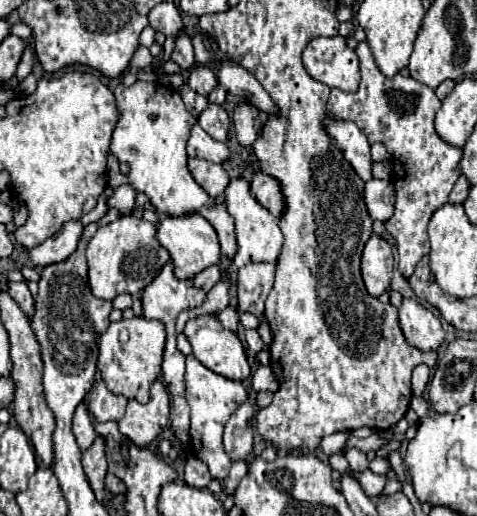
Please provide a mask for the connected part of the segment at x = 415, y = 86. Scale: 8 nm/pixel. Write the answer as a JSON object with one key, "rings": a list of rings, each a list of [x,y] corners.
{"rings":[[[367,41],[359,43],[355,49],[361,61],[361,85],[355,93],[343,93],[333,89],[327,101],[327,111],[333,117],[353,121],[365,137],[375,143],[379,141],[391,153],[393,165],[393,186],[396,193],[395,211],[383,223],[385,231],[393,235],[397,253],[399,253],[399,271],[405,279],[409,279],[415,271],[417,261],[423,255],[429,255],[429,237],[427,237],[427,223],[431,215],[447,203],[447,197],[459,179],[459,161],[461,149],[445,143],[435,127],[433,119],[441,101],[437,99],[435,91],[413,77],[403,77],[401,73],[393,79],[387,79],[375,65],[371,49]]]}

